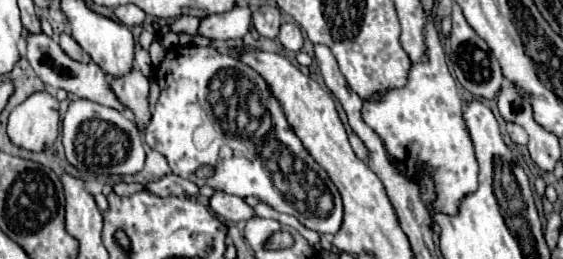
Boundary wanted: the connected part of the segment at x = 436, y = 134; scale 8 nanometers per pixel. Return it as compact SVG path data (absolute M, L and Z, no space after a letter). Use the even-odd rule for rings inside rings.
M432 21L426 25L426 45L428 61L410 67L408 81L402 89L386 89L374 95L374 99L366 99L362 105L362 119L384 141L394 167L402 175L416 179L420 167L428 165L436 189L434 209L438 213L458 215L462 197L474 193L478 187L478 163L470 133L466 133L466 123L462 121L464 101L460 99L456 83L446 67L446 55Z

